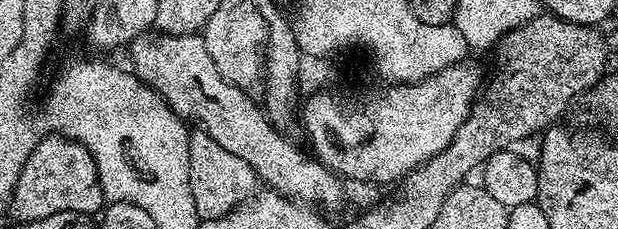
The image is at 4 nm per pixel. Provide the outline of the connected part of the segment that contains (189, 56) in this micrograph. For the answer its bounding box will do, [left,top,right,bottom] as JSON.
[131,33,345,208]

